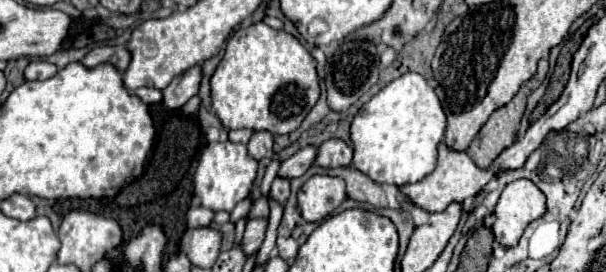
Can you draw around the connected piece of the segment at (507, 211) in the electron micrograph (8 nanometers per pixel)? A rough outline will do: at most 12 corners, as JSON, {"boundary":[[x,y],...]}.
{"boundary":[[530,180],[510,182],[494,208],[496,242],[516,246],[546,212]]}

